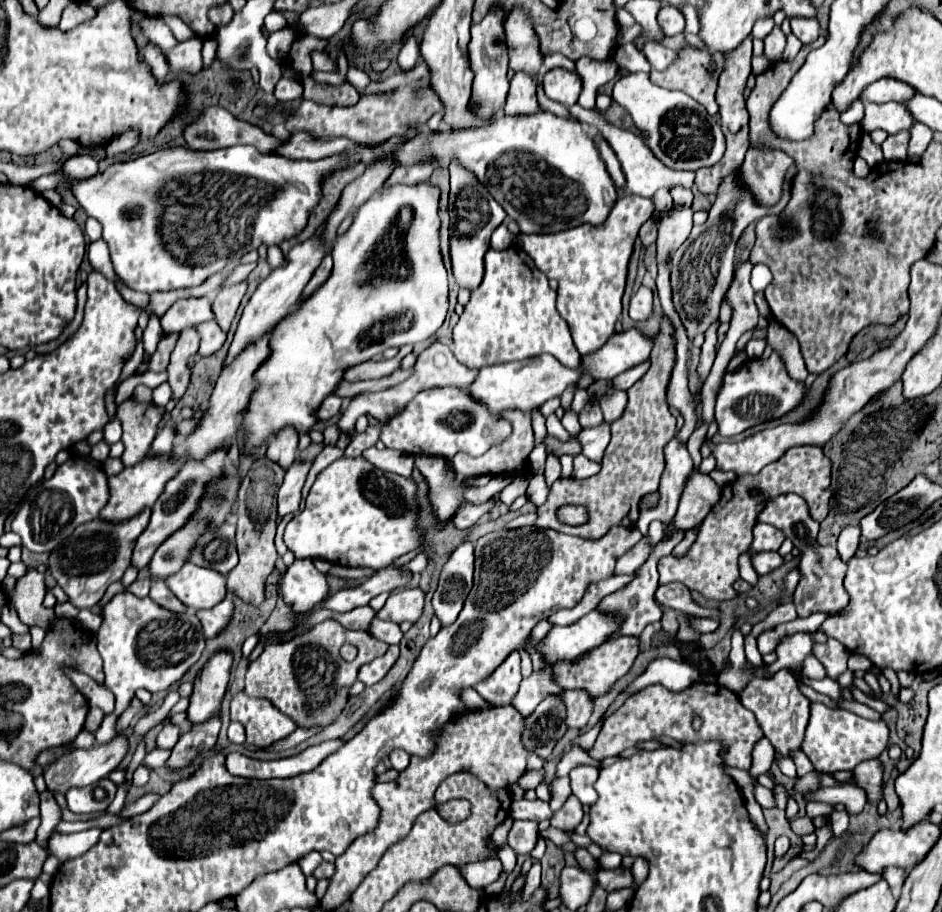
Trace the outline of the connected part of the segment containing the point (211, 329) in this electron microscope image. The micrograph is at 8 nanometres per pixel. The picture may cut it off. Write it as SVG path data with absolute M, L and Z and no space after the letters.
M214 320L196 326L196 330L202 336L202 344L200 344L202 346L202 356L210 356L210 354L218 352L222 348L222 344L226 342L226 332L220 330L220 326Z

